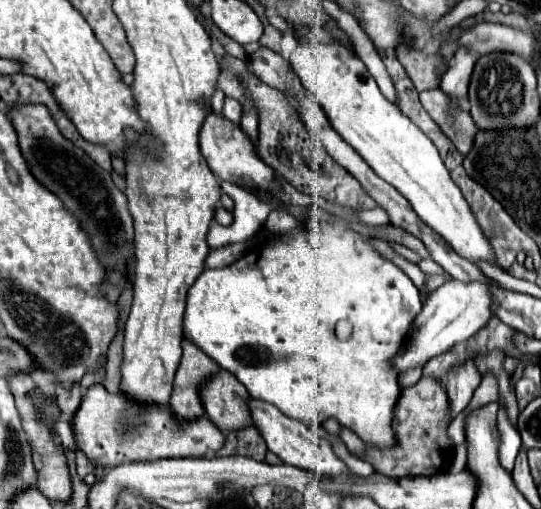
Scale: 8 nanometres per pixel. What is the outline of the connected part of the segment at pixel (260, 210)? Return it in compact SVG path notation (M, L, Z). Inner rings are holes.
M219 181L219 183L221 183L221 191L231 195L231 199L235 201L235 211L233 211L235 221L229 227L221 227L221 225L209 227L207 243L211 249L217 247L217 241L221 241L223 247L229 243L251 239L263 227L269 215L269 203L261 203L257 197L253 197L251 193L243 191L241 187L229 181Z

